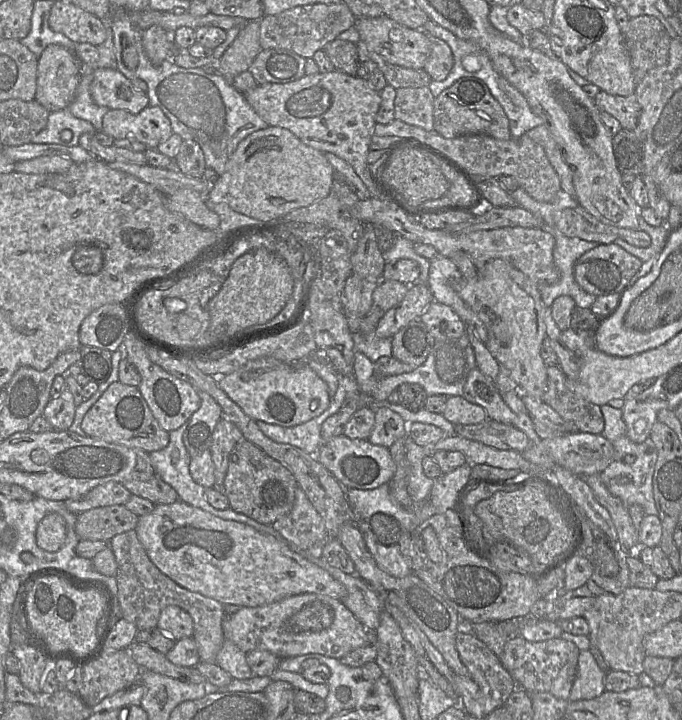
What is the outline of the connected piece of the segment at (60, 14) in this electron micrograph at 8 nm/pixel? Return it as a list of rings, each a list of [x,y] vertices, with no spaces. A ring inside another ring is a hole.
[[[54,1],[48,24],[54,32],[65,35],[76,44],[99,46],[107,36],[106,21],[68,2]]]

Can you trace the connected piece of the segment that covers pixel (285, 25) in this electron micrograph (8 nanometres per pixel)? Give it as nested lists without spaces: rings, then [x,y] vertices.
[[[343,1],[335,4],[316,3],[297,6],[260,19],[260,45],[262,49],[286,49],[306,59],[312,58],[338,36],[355,25],[356,17]]]

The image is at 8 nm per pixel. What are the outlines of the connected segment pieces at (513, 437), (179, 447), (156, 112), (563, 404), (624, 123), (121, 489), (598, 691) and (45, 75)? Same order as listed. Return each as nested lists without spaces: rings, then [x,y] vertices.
[[[491,419],[478,424],[456,424],[455,435],[481,442],[499,450],[525,451],[530,440],[527,435],[511,424]]]
[[[185,423],[180,428],[170,431],[169,432],[169,437],[170,437],[169,444],[162,450],[153,451],[149,453],[150,461],[155,470],[156,475],[162,478],[164,482],[169,484],[177,492],[181,501],[191,506],[200,508],[223,520],[232,520],[232,521],[244,523],[244,524],[247,524],[253,527],[260,533],[263,533],[266,535],[272,535],[277,538],[282,538],[281,535],[271,525],[265,525],[265,524],[258,523],[257,521],[241,513],[235,512],[231,508],[227,508],[225,510],[218,510],[208,503],[205,497],[206,488],[196,483],[190,473],[189,466],[190,466],[191,456],[189,455],[184,445],[184,441],[183,441],[183,435],[187,429],[187,426],[188,426],[188,423]]]
[[[148,106],[137,114],[109,110],[103,117],[101,131],[114,139],[133,137],[148,149],[156,149],[174,133],[169,118],[158,106]]]
[[[547,366],[547,390],[541,400],[553,408],[565,422],[571,422],[575,432],[601,434],[604,429],[604,418],[600,406],[590,403],[574,393],[567,386],[567,376],[558,366]]]
[[[599,91],[594,103],[600,111],[609,113],[616,118],[623,129],[634,130],[641,114],[641,106],[633,93],[629,96],[618,96]]]
[[[110,481],[98,485],[77,499],[64,501],[68,511],[78,514],[97,507],[124,505],[132,493],[121,483]]]
[[[580,651],[577,675],[568,701],[589,700],[600,696],[605,691],[606,673],[598,666],[590,651]]]
[[[58,44],[48,45],[37,60],[35,100],[49,112],[66,109],[80,81],[80,61],[73,51]]]

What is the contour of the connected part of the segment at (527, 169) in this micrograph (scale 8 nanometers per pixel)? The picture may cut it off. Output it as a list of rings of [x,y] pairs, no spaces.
[[[394,119],[388,124],[376,123],[374,135],[416,138],[456,161],[469,173],[474,174],[477,179],[511,176],[517,181],[520,188],[539,202],[552,203],[561,187],[559,176],[548,160],[544,148],[528,137],[526,133],[519,138],[509,140],[495,139],[485,134],[444,138],[435,130],[426,131],[420,127]]]

